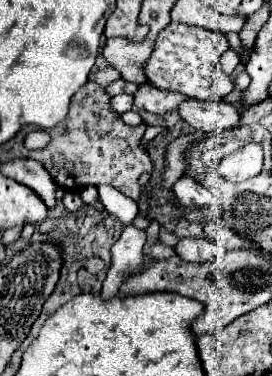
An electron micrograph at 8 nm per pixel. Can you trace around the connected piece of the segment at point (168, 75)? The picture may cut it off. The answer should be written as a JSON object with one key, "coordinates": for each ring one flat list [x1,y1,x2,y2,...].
{"coordinates":[[171,22,155,40,151,60,145,64,151,84,163,90,181,92,191,98,219,102,235,90,235,82,221,70,221,54,229,48,227,36,223,32,205,30,199,26,189,26,181,22]]}

